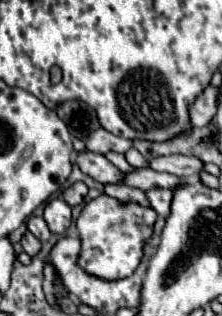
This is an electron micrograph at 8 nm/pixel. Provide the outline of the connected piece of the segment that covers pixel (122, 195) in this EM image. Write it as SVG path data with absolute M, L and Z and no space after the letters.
M120 184L120 186L106 186L104 192L120 202L136 202L136 204L146 204L146 208L150 208L150 202L146 198L146 194L138 188L130 188L126 184Z

